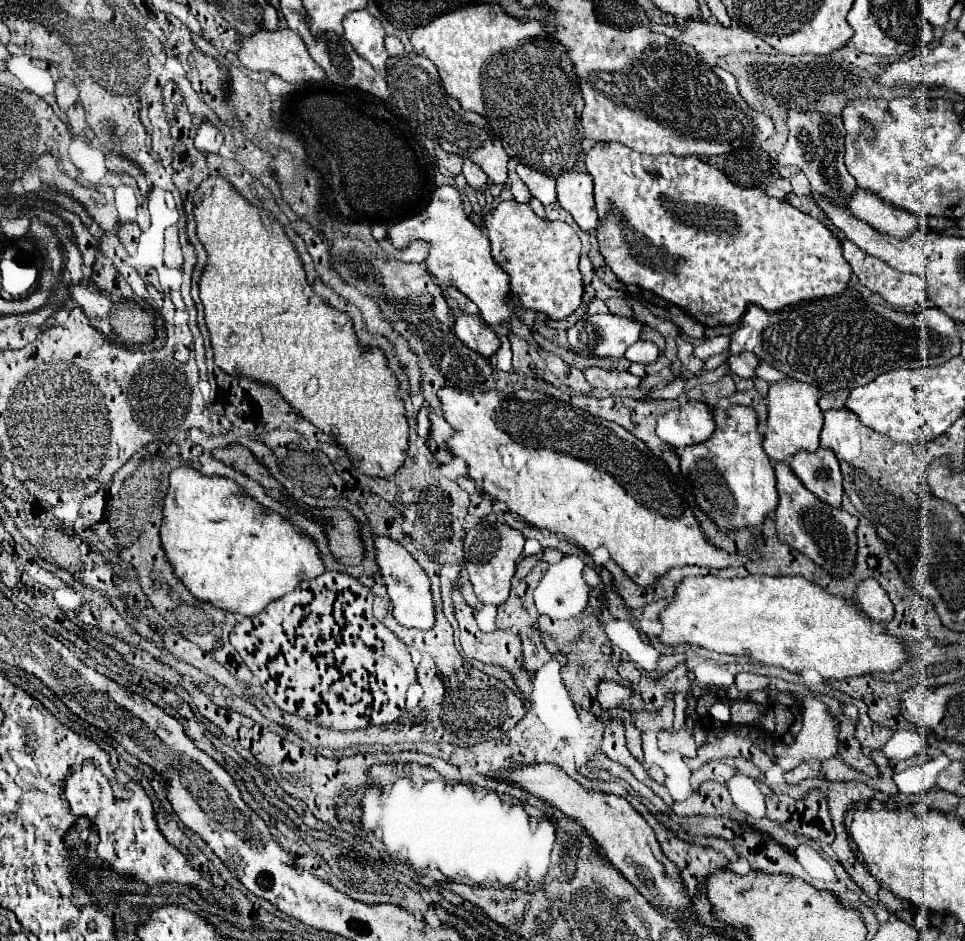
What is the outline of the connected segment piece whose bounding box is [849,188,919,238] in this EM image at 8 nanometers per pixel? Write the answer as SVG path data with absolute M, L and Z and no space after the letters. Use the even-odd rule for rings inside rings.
M857 188L851 194L849 208L857 218L871 222L871 226L883 230L885 234L895 234L897 238L903 238L903 234L911 234L911 230L919 228L917 214L911 214L897 206L891 206L889 202L881 200L871 190Z

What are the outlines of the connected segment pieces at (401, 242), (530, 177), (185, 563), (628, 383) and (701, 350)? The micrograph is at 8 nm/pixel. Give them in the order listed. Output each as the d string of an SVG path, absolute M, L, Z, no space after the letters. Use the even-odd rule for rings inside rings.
M435 186L429 206L415 218L407 218L389 226L387 238L397 250L407 248L413 240L427 242L429 252L423 262L427 264L427 270L435 276L437 284L453 286L463 292L471 302L479 306L479 314L487 324L501 324L511 318L513 310L507 310L507 302L503 302L503 296L507 296L507 274L503 274L503 270L495 266L489 240L485 232L477 228L465 214L457 188Z
M517 166L519 178L525 182L529 188L531 196L537 198L543 206L549 206L557 202L557 192L555 192L555 178L547 178L545 174L539 174L537 170L531 170L529 166Z
M181 466L169 474L169 490L163 502L163 524L159 538L165 558L187 590L201 602L209 602L231 614L255 616L263 612L267 604L295 590L295 586L303 580L317 578L325 572L317 546L309 536L301 534L291 522L283 520L275 512L267 516L267 510L243 494L233 480L203 476L197 470L191 470L191 466Z
M587 368L585 378L593 388L605 388L605 390L619 390L619 388L637 388L639 378L631 372L613 372L603 368Z
M727 336L705 338L705 340L703 340L695 350L693 350L693 354L695 354L697 358L705 360L705 358L709 358L709 356L715 356L715 354L725 352L725 350L727 350L727 346L729 346L729 338L727 338Z

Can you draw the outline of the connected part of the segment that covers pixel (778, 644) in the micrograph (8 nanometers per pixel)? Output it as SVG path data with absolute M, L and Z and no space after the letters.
M699 576L685 578L675 586L675 596L659 614L659 622L663 624L663 632L659 634L659 642L665 646L679 644L697 644L707 650L715 650L721 654L735 656L751 656L765 666L779 666L791 672L801 672L813 668L821 674L823 680L835 678L845 680L863 674L883 674L897 670L907 654L901 642L893 636L873 634L871 620L859 612L849 602L825 594L813 582L805 578L789 578L789 576L747 576L747 578L719 578L719 576Z

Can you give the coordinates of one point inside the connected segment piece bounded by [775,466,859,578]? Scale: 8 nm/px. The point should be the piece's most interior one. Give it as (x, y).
(826, 535)

